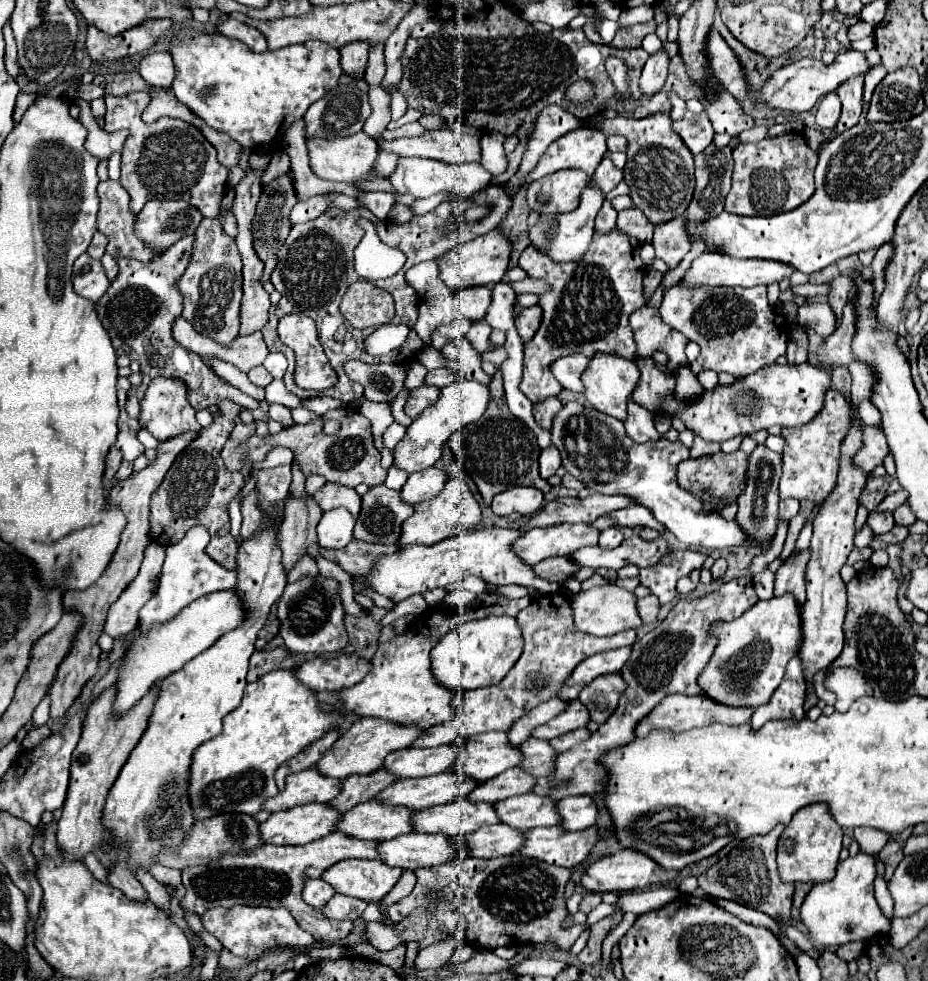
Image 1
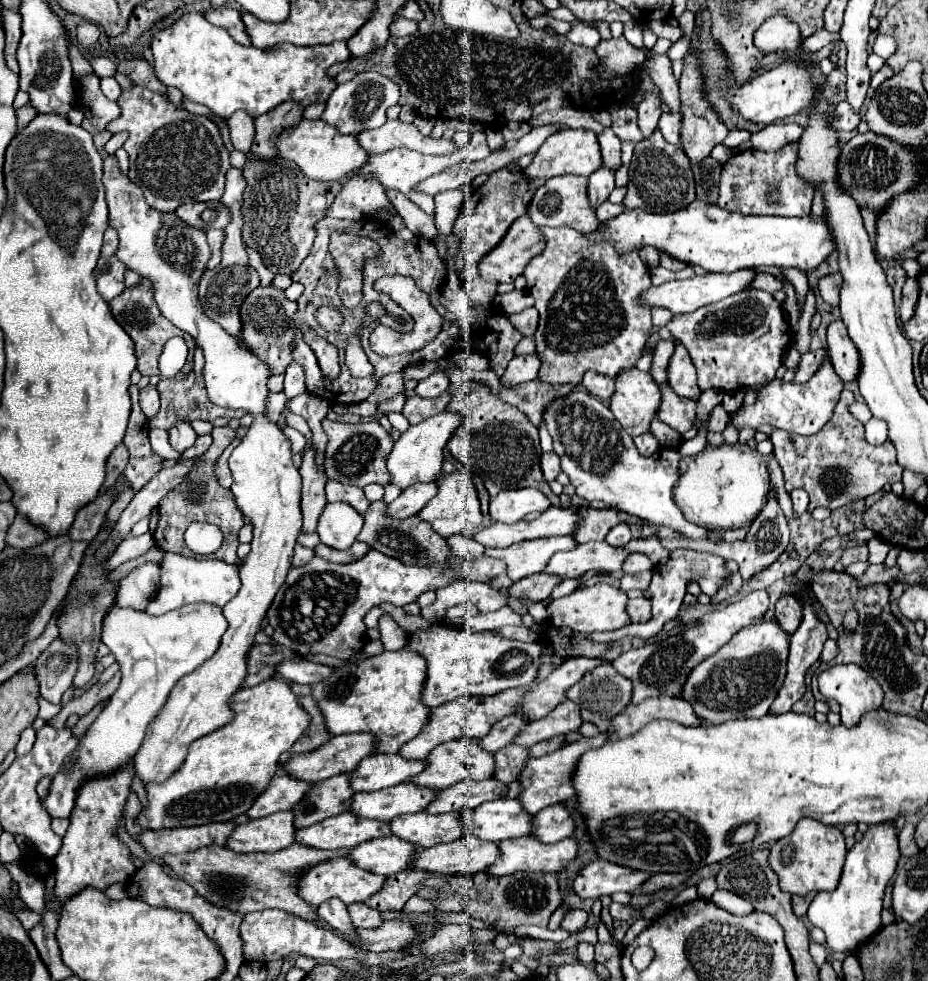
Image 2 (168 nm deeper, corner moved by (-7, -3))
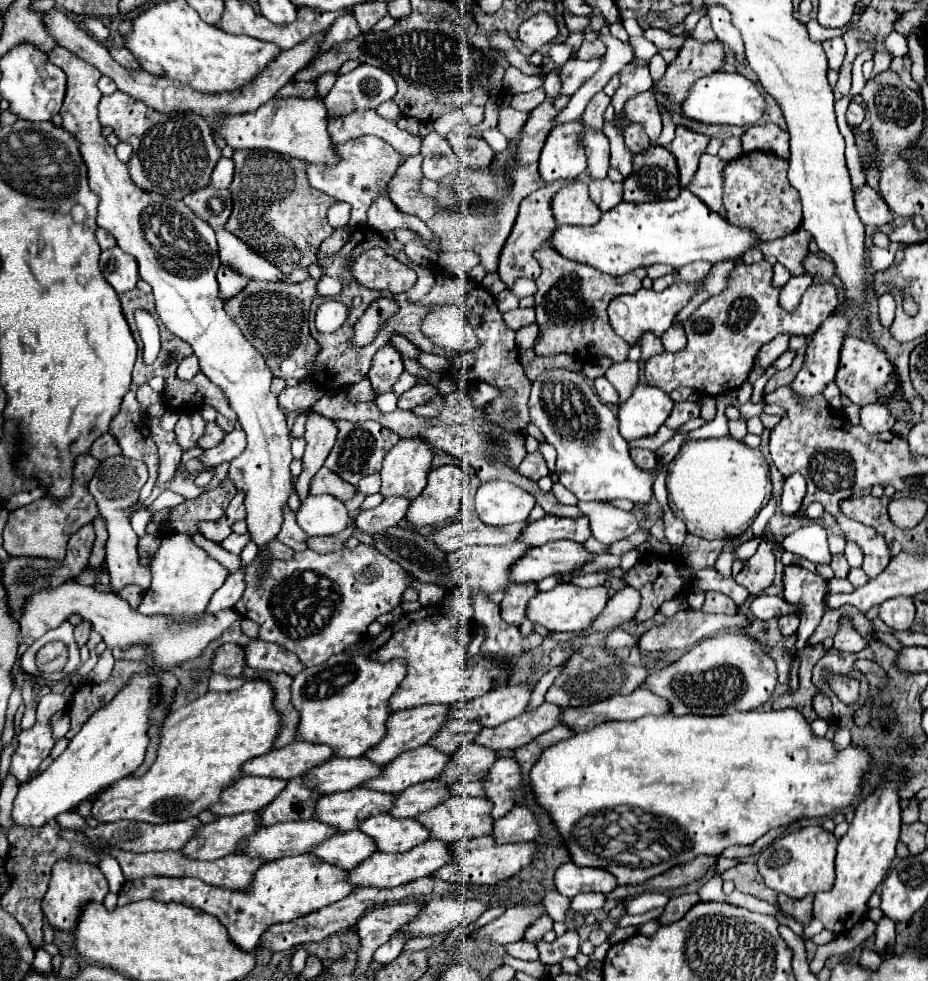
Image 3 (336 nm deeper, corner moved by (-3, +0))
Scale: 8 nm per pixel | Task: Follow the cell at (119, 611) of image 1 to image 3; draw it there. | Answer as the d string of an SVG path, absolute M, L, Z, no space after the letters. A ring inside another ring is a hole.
M113 456L105 462L99 464L93 480L89 482L89 492L93 494L99 514L107 520L107 530L109 530L109 540L105 544L107 556L105 556L105 570L111 578L111 588L113 592L121 592L125 586L135 584L143 590L147 590L151 584L151 572L149 566L141 564L139 552L137 552L137 534L133 532L129 524L129 510L139 498L139 490L147 482L147 468L143 462L125 458L125 456Z

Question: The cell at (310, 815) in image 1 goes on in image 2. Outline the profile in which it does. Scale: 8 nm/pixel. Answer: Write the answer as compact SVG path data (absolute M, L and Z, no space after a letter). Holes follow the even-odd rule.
M281 811L237 825L231 831L233 835L229 835L225 847L233 853L273 853L283 847L289 847L293 843L295 831L297 829L293 827L293 813Z

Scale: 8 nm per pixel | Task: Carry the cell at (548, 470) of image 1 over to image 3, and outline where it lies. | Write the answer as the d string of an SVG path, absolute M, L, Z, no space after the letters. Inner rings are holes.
M533 452L533 454L527 454L525 460L521 462L519 466L519 472L531 480L539 480L543 476L549 476L549 468L545 464L545 458L541 456L541 452Z

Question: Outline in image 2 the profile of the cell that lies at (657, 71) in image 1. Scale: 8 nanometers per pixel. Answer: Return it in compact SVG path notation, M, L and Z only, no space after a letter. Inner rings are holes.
M647 93L647 99L637 109L637 113L639 113L637 125L639 125L641 133L643 133L643 139L649 139L651 133L657 129L657 121L659 121L659 115L661 115L659 105L661 105L661 101Z

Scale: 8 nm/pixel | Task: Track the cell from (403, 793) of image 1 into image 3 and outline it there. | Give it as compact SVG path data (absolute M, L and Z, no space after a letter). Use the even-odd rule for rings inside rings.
M353 788L347 792L325 794L317 802L315 820L337 826L343 832L355 830L361 820L375 816L377 812L389 812L395 798L395 794L377 792L371 788Z

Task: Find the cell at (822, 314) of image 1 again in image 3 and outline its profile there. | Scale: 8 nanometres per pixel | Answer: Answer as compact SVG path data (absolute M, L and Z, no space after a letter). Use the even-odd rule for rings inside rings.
M847 336L843 340L843 348L841 348L841 362L839 362L839 370L837 370L837 378L835 384L839 386L841 394L845 394L853 404L857 406L865 406L871 402L877 402L883 394L893 392L895 384L899 382L895 368L891 364L889 368L889 358L885 356L885 352L867 340L861 340L857 336Z

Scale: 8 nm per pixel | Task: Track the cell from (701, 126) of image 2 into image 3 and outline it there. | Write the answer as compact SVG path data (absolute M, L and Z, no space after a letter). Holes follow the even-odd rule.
M683 124L677 126L675 130L675 138L671 142L671 152L677 158L679 164L679 180L681 186L687 186L695 172L697 172L697 164L699 164L699 156L705 152L707 144L709 144L709 136L693 132L689 128L685 128Z

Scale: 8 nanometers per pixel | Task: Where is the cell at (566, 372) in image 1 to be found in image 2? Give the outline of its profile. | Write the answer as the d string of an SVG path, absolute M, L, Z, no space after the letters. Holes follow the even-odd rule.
M587 371L583 375L581 383L583 383L587 393L591 393L597 399L603 399L603 401L609 401L615 393L615 379L605 377L605 375L597 375L595 371Z

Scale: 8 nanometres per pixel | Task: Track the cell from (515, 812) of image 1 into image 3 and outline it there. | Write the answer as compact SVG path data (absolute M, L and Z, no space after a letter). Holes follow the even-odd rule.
M453 796L437 808L423 812L417 820L431 830L431 838L443 842L473 840L493 832L491 804L485 798Z

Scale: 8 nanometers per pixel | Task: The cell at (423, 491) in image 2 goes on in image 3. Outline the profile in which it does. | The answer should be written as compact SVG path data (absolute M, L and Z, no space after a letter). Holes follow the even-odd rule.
M405 496L385 498L377 508L359 512L355 524L365 534L373 536L375 532L381 532L383 528L389 528L389 526L399 524L405 518L405 512L407 512L409 504L411 504L411 500L405 500Z

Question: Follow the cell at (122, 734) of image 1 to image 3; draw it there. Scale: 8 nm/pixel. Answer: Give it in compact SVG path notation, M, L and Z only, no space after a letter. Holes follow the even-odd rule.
M59 860L51 872L51 884L43 898L43 914L47 916L49 924L59 930L73 930L77 924L77 916L85 902L103 902L105 894L109 892L107 878L99 868L93 864L73 864L71 860Z

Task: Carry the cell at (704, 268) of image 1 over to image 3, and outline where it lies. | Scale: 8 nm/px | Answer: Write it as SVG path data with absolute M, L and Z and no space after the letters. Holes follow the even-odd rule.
M695 280L695 282L673 282L669 288L665 288L663 292L655 292L653 288L639 288L637 292L633 294L625 294L625 296L617 296L611 300L609 304L609 318L611 318L611 326L613 330L625 338L629 344L637 344L641 340L641 336L647 332L647 330L653 330L655 334L663 334L675 314L687 306L691 302L691 298L699 292L699 288L703 286L705 280Z

